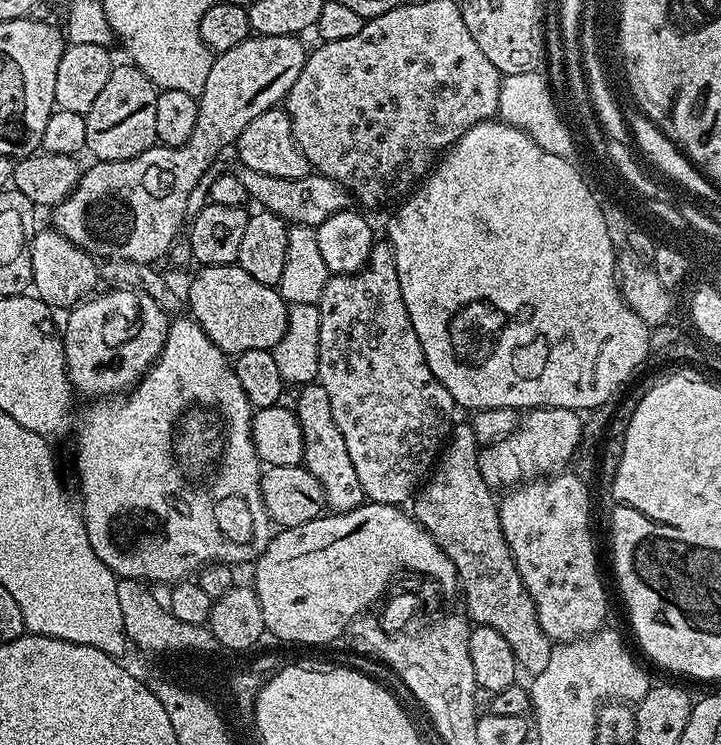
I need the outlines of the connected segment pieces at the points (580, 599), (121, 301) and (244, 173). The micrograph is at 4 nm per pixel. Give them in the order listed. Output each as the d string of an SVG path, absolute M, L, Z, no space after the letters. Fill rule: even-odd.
M561 470L547 478L537 478L529 480L511 490L503 493L503 498L499 501L499 512L501 520L502 534L508 543L510 554L517 564L517 572L521 575L521 580L525 584L526 590L533 599L537 608L538 622L542 630L553 642L567 642L569 640L582 640L586 636L591 636L593 632L599 632L605 627L608 616L608 596L604 593L604 584L600 581L600 564L596 561L596 540L592 537L592 496L588 493L589 485L582 481L571 470Z
M112 288L104 291L108 292L93 294L75 305L67 313L68 325L62 328L64 366L68 381L79 395L81 392L84 396L94 396L92 398L112 398L135 388L162 354L170 323L169 313L158 306L150 294L140 292L137 288Z
M241 165L235 169L234 174L242 186L246 187L251 201L256 200L261 209L272 212L285 222L296 226L317 227L332 214L347 209L352 202L348 192L340 184L317 172L309 172L300 179L284 179Z

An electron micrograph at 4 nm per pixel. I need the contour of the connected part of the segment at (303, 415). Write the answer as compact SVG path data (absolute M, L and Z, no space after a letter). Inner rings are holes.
M319 382L308 383L299 389L300 397L294 403L294 411L302 426L304 439L303 467L320 484L327 507L332 512L349 512L365 503L362 482L354 474L354 462L350 462L350 453L346 451L346 441L334 422L334 413L330 410L330 397Z

